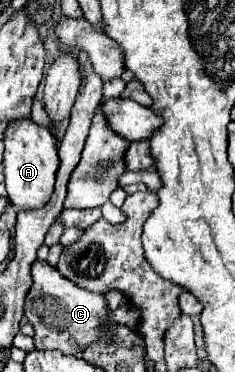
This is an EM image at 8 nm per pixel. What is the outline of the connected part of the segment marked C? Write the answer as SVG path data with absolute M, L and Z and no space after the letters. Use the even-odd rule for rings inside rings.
M36 259L32 263L32 285L30 285L28 295L26 295L24 315L36 329L36 335L34 335L34 347L36 349L58 349L58 351L62 351L66 355L76 355L78 351L82 351L86 345L90 345L92 341L96 341L100 337L100 327L108 325L108 323L102 323L106 313L108 313L108 305L106 305L104 295L86 291L86 289L78 287L76 283L64 279L58 273L56 267L48 265L48 261L38 261Z

